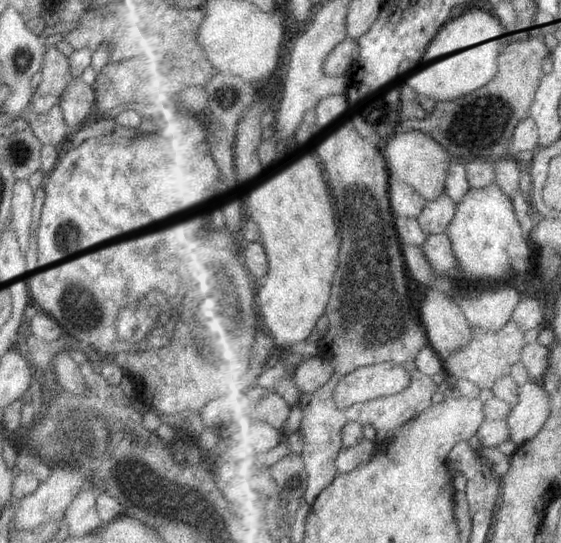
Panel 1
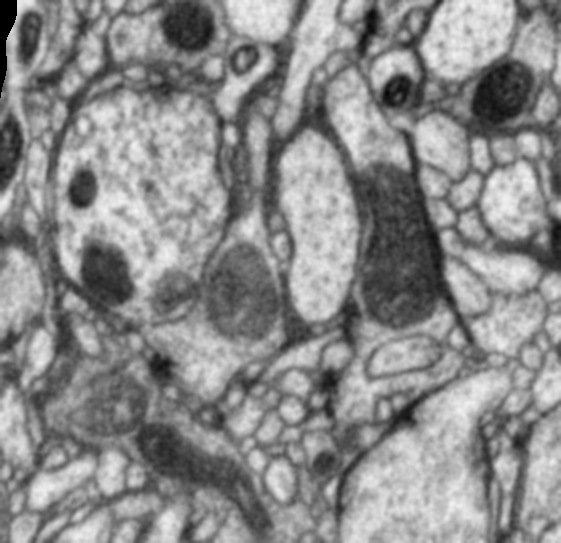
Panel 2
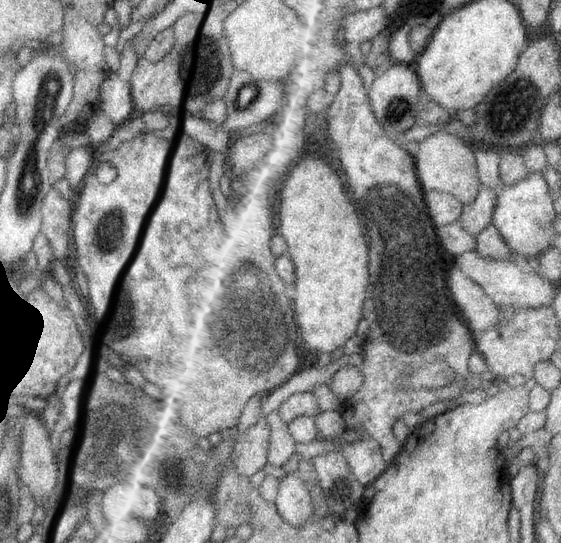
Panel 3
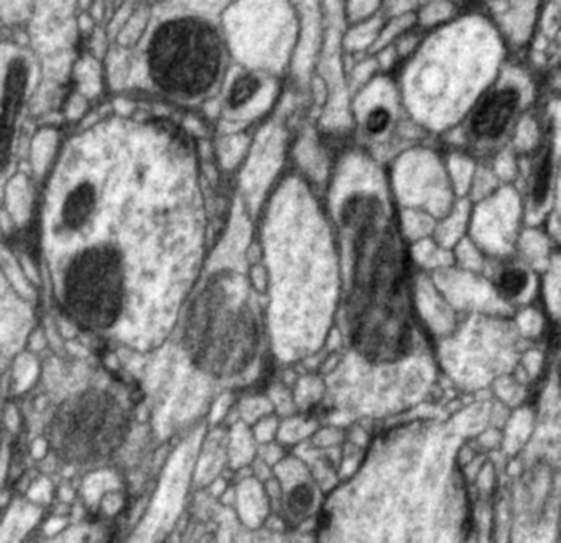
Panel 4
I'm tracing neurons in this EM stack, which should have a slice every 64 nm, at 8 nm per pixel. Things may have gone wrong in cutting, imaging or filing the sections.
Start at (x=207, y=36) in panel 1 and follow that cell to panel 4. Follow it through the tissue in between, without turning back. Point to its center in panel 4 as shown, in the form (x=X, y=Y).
(x=261, y=29)

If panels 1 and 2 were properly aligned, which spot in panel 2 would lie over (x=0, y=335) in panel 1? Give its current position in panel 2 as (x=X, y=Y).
(x=25, y=313)

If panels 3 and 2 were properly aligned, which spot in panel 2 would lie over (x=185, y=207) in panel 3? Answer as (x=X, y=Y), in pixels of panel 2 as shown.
(x=190, y=169)

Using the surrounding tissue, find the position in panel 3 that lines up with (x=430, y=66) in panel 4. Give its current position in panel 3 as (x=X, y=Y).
(x=447, y=50)

